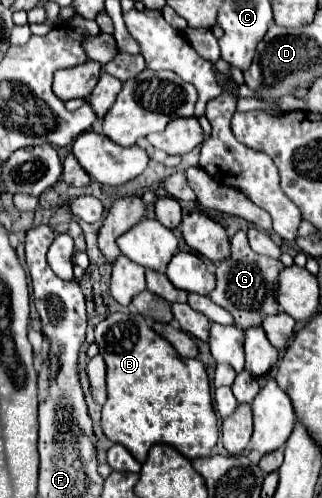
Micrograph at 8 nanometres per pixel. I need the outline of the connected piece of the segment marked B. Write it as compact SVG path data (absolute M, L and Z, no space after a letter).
M114 312L96 326L94 334L108 366L108 400L102 406L104 434L126 446L138 462L146 460L154 444L174 446L190 460L212 454L218 422L204 364L180 358L174 346L160 338L140 314Z

